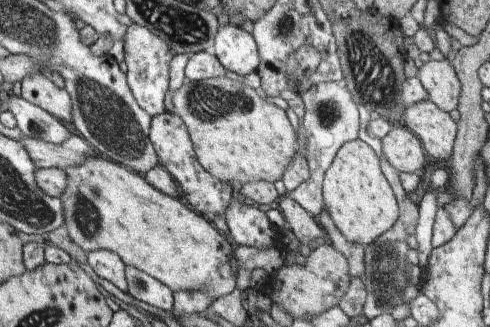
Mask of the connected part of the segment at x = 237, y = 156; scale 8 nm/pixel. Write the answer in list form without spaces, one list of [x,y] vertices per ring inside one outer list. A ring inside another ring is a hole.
[[[186,78],[184,84],[174,92],[172,95],[172,104],[174,105],[175,114],[182,118],[182,122],[184,122],[184,126],[186,126],[186,130],[190,136],[190,141],[192,142],[192,146],[194,148],[194,152],[197,156],[198,162],[200,165],[206,170],[210,175],[215,178],[221,179],[225,182],[234,182],[238,181],[240,184],[245,184],[246,182],[255,182],[255,181],[265,181],[274,183],[276,180],[281,180],[284,175],[284,170],[286,170],[286,166],[292,162],[292,158],[294,158],[294,154],[296,154],[296,150],[298,149],[298,141],[296,132],[288,119],[288,115],[285,110],[282,108],[278,108],[275,104],[273,104],[268,99],[261,98],[260,93],[256,93],[254,89],[250,86],[247,86],[243,82],[239,82],[238,80],[230,80],[230,78],[212,78],[207,80],[202,80],[201,82],[190,81]]]

